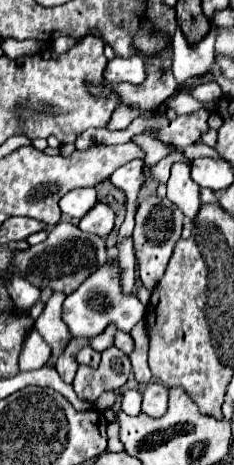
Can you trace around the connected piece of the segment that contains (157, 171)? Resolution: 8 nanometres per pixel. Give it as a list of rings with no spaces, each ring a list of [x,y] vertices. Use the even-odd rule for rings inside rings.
[[[169,145],[169,149],[171,149],[171,153],[169,153],[165,159],[161,159],[157,165],[153,165],[153,167],[149,169],[149,177],[153,177],[159,185],[161,185],[161,183],[167,183],[171,165],[173,165],[175,161],[187,161],[187,163],[189,163],[189,159],[187,159],[181,151],[177,151],[173,145]]]

